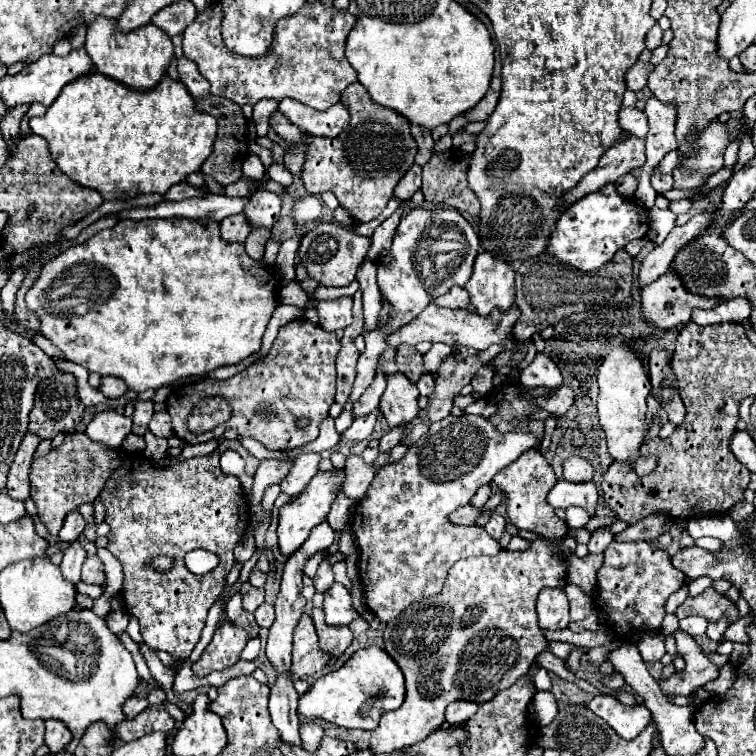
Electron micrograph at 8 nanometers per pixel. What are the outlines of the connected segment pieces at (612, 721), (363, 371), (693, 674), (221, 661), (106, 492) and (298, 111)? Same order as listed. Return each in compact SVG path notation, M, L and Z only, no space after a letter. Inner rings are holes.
M610 694L596 696L592 702L588 702L588 708L608 722L608 726L624 740L634 740L652 720L648 708L624 706Z
M414 208L408 216L402 218L390 252L378 262L378 284L382 300L392 306L390 310L392 318L388 318L388 322L382 328L370 331L370 334L362 332L366 350L358 358L356 382L350 392L350 398L344 404L342 414L336 418L336 430L340 434L346 432L348 426L354 422L352 404L360 400L364 390L372 384L378 358L388 346L386 338L390 336L390 332L412 322L434 298L446 294L452 286L464 286L468 282L468 276L472 274L476 254L478 254L478 236L474 228L462 218L460 212L452 208L440 208L440 210Z
M678 630L674 634L674 640L678 644L678 654L686 662L686 668L680 674L672 674L668 680L660 680L660 688L666 692L666 696L668 694L688 696L706 682L718 678L720 668L700 652L700 644L690 634Z
M224 622L224 626L216 630L212 642L206 646L200 660L192 666L194 674L206 676L214 670L224 670L236 664L246 642L248 642L248 632L244 628Z
M222 440L212 454L188 458L184 462L172 464L162 470L154 466L134 466L138 462L144 462L144 458L140 454L126 454L124 464L110 476L110 480L106 482L100 494L106 506L106 522L110 526L108 550L120 560L122 572L124 572L124 584L120 592L124 608L138 618L144 644L150 646L150 650L166 650L176 660L186 660L194 650L196 642L200 640L202 628L206 626L206 614L226 588L226 576L234 562L234 546L242 540L252 520L250 506L246 504L244 490L240 486L238 476L224 474L220 468L220 456L226 450L236 450L246 460L248 474L256 472L260 460L256 460L238 440ZM198 548L210 550L220 558L220 564L204 576L192 574L184 564L184 556L190 550L198 550ZM154 556L172 558L174 560L172 570L164 574L154 572L148 566L148 560Z
M286 98L280 102L278 110L294 124L298 126L306 136L324 136L324 138L336 138L350 122L348 110L338 102L332 108L318 112L314 108L304 106L302 102L296 102L292 98Z

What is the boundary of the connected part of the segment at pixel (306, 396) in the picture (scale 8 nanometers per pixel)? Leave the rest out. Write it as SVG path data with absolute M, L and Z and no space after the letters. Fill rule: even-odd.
M292 320L280 328L278 338L270 354L248 366L244 372L228 378L228 380L198 380L172 390L166 400L166 410L172 416L174 432L186 444L198 444L214 440L214 432L206 434L192 434L186 426L186 418L192 412L194 404L200 402L204 396L224 396L232 406L232 418L222 426L234 428L240 438L250 436L262 442L270 450L292 450L306 446L308 442L316 440L320 422L328 416L330 406L334 404L336 396L336 368L334 360L340 352L340 342L334 332L324 332L320 326L314 326L308 320ZM298 418L308 418L308 428L300 430L296 426Z

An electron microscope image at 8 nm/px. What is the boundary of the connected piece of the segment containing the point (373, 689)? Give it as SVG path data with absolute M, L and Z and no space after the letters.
M368 646L350 656L350 660L336 672L316 680L312 688L300 696L298 714L308 718L322 718L344 728L376 730L380 716L388 710L400 708L404 702L404 674L398 664L378 646Z

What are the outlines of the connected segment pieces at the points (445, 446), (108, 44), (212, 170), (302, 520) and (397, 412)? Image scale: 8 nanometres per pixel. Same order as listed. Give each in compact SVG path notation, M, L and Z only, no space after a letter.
M450 414L444 420L432 424L432 428L414 446L408 448L400 462L386 464L378 470L374 482L368 488L366 498L358 504L358 514L354 518L352 530L358 536L358 574L365 590L366 604L382 622L396 618L412 602L420 602L428 596L440 594L448 570L460 558L482 554L496 556L496 552L500 552L500 544L492 536L488 536L484 528L454 526L448 522L448 514L460 506L466 506L480 486L490 484L494 474L518 460L518 456L526 450L536 448L538 442L540 438L534 434L502 434L496 430L496 426L488 424L488 418L484 416Z
M100 16L88 26L86 36L86 52L94 62L96 72L132 88L132 90L152 90L162 80L162 76L168 72L168 66L174 56L174 48L170 42L170 36L166 36L160 28L148 24L138 30L132 30L128 34L114 30L116 20L108 20Z
M206 96L204 100L196 100L194 108L198 112L212 114L218 120L218 138L214 144L214 152L202 164L202 172L206 176L214 178L216 182L220 182L222 186L228 186L228 184L240 180L242 178L242 162L248 156L248 122L242 116L242 108L226 98L220 98L220 96Z
M334 470L334 472L318 472L310 484L304 488L302 494L298 494L296 498L292 498L288 504L284 504L280 508L280 524L278 524L278 546L282 556L290 556L294 554L304 540L310 536L310 530L314 526L318 526L320 522L324 522L326 514L330 512L330 504L336 498L338 490L342 488L342 480L344 480L344 470Z
M404 374L388 376L388 386L386 386L386 392L382 394L380 410L388 420L390 428L410 424L420 412L418 388L410 384Z

